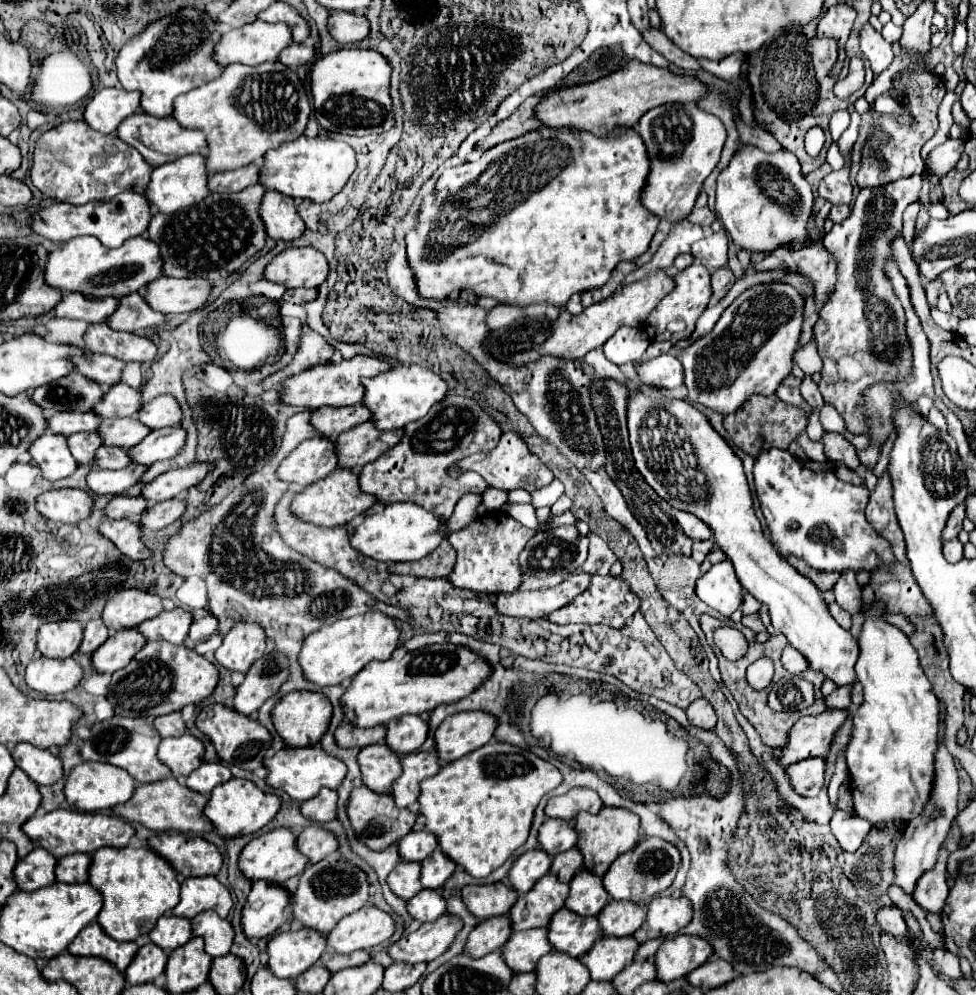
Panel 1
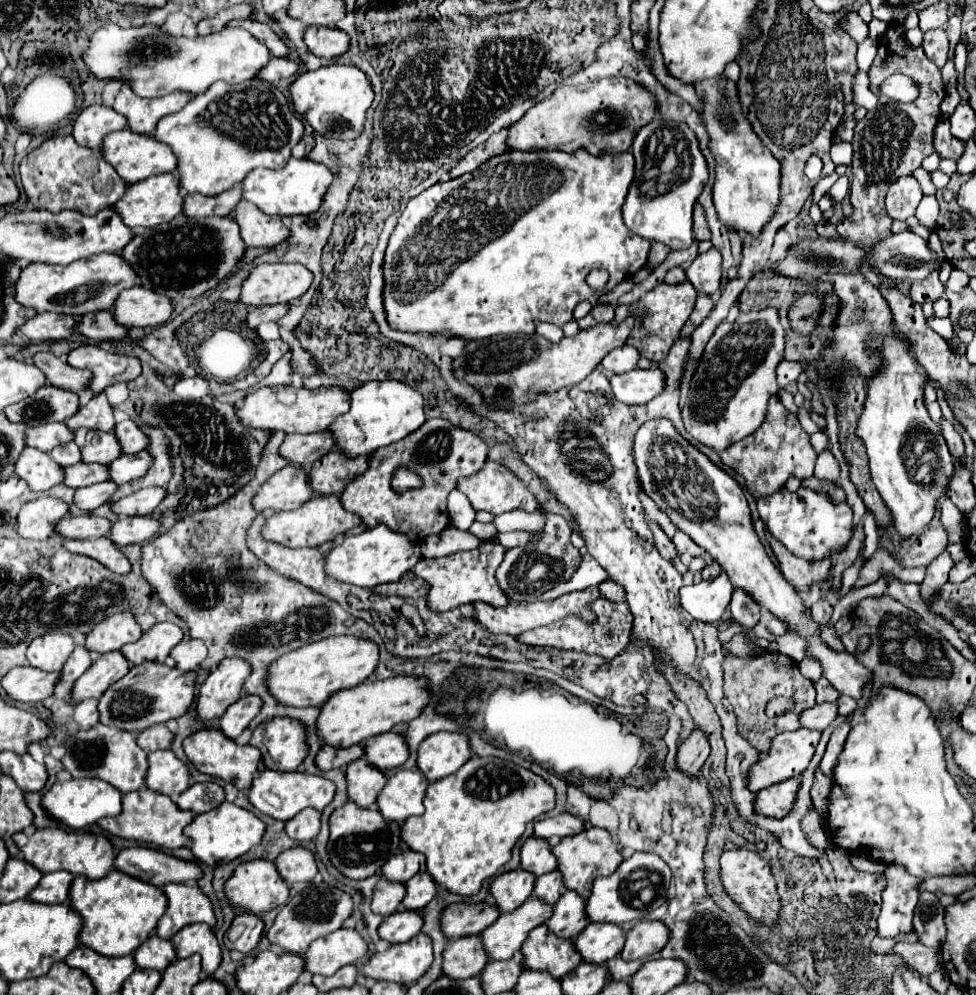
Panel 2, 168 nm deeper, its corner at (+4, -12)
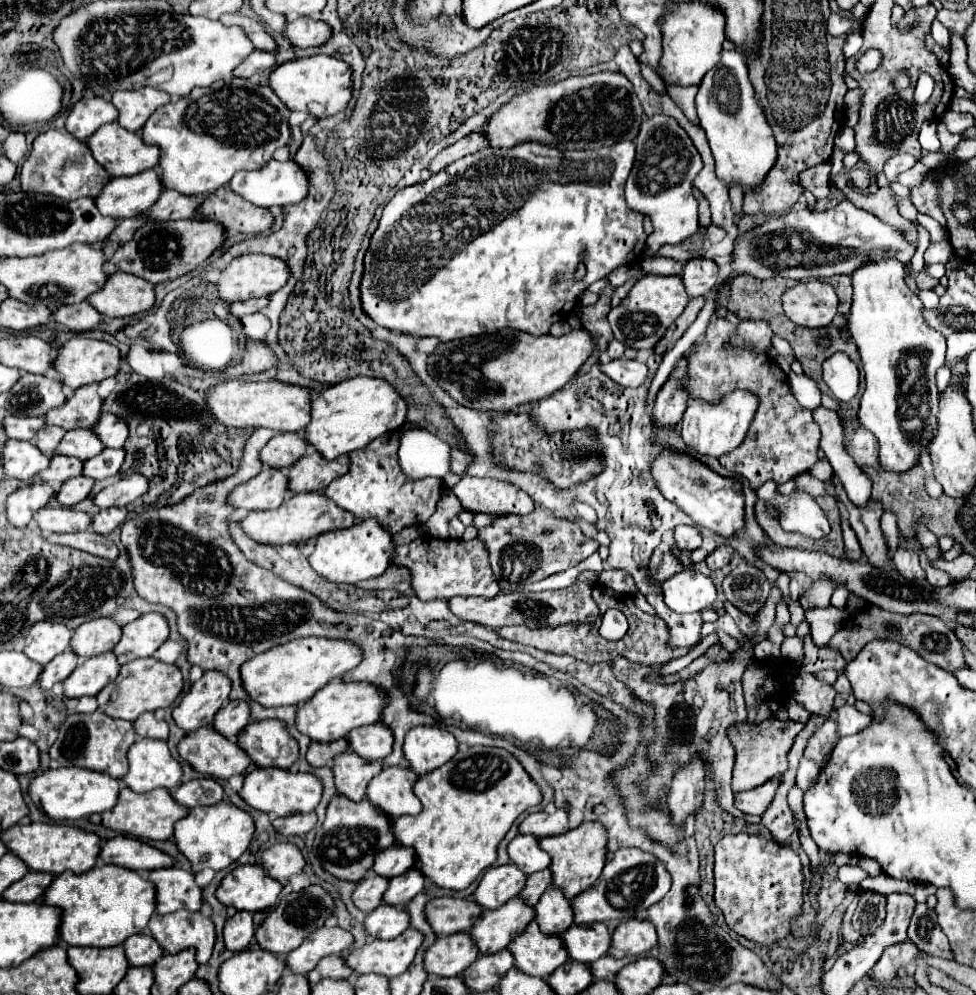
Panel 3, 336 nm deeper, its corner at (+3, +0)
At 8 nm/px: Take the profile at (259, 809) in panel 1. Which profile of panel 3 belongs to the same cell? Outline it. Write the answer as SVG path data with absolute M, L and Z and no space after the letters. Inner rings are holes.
M222 801L214 807L194 807L194 811L188 811L188 815L174 825L174 835L178 849L190 859L194 871L202 871L206 867L220 871L234 863L246 851L252 841L254 829L256 827L250 813L234 807L228 801Z

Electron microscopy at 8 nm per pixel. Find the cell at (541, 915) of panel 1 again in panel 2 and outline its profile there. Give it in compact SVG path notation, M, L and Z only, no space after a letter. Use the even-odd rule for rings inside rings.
M529 897L513 913L501 913L499 919L481 933L487 957L491 961L509 959L515 951L521 949L521 943L527 939L527 933L533 927L543 925L545 919L549 919L549 911L553 911L551 905Z

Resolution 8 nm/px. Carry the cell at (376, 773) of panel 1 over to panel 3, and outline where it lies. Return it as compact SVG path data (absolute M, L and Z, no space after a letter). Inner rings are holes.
M346 751L334 759L332 771L338 791L350 801L362 801L366 797L368 783L382 771L382 765L368 763L360 755L354 755L354 751Z

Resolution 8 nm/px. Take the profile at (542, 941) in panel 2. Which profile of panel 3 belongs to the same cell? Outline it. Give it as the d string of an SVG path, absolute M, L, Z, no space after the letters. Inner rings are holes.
M532 921L508 945L508 951L514 955L514 967L542 979L546 979L546 975L552 975L556 967L568 961L566 947L562 947L562 939L544 935L538 929L536 921Z

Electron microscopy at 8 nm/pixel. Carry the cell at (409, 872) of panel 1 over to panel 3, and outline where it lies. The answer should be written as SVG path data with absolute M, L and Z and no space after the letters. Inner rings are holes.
M368 871L366 877L360 881L358 889L352 895L356 907L362 909L364 913L370 913L376 907L380 907L382 905L382 895L384 895L388 883L390 883L388 879L382 879L380 875L374 875L374 871Z

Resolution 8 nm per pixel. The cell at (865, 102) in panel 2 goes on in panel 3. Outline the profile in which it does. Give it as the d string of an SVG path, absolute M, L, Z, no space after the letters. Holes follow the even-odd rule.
M850 33L847 37L846 45L843 47L846 59L855 56L863 45L863 38L861 34Z

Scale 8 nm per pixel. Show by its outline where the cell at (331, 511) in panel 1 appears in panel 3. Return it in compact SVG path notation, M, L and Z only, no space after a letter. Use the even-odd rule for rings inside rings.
M312 491L312 493L290 495L290 499L286 499L278 509L250 511L248 517L242 521L242 529L258 543L284 545L284 543L308 541L322 533L350 527L352 523L354 523L354 515L350 515L346 509L340 509L336 503L330 503L324 493Z

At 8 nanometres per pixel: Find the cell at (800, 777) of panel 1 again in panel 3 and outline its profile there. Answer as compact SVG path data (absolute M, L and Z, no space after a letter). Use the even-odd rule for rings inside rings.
M770 779L770 783L764 783L754 791L736 793L736 807L748 815L762 815L774 801L778 785L780 785L780 779Z

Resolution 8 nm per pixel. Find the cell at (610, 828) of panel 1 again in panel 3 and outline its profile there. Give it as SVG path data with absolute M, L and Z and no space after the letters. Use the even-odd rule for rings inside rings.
M582 823L576 829L570 829L562 835L552 835L550 839L540 839L540 847L550 853L552 865L550 871L554 875L554 885L562 887L568 899L574 899L598 879L604 863L606 863L606 831L600 823Z

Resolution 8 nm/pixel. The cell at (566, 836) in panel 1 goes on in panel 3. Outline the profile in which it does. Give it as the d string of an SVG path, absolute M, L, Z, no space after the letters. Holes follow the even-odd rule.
M516 835L508 845L508 855L510 861L516 863L526 875L550 867L550 855L538 847L538 839L534 835Z

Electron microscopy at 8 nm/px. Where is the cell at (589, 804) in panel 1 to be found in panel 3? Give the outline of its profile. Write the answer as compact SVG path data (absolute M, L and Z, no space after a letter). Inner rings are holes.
M558 809L556 813L536 811L520 823L520 833L532 833L536 837L558 835L564 831L568 831L568 813L564 809Z

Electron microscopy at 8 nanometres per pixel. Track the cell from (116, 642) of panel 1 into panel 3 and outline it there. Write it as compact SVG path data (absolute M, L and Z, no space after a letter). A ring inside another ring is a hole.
M114 653L96 655L94 659L80 661L76 671L64 681L64 695L70 699L80 699L84 695L96 695L106 683L114 681L120 671Z

